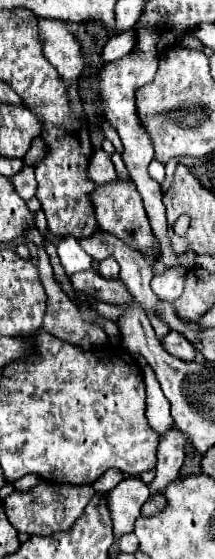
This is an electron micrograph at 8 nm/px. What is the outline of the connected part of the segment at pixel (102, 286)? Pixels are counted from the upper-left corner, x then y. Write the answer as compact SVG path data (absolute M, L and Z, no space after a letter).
M93 266L91 270L83 270L77 272L71 278L71 284L77 292L91 296L93 300L99 302L107 302L107 304L125 304L125 302L133 302L131 294L127 292L125 284L121 280L105 280L103 276L99 276L97 268Z

